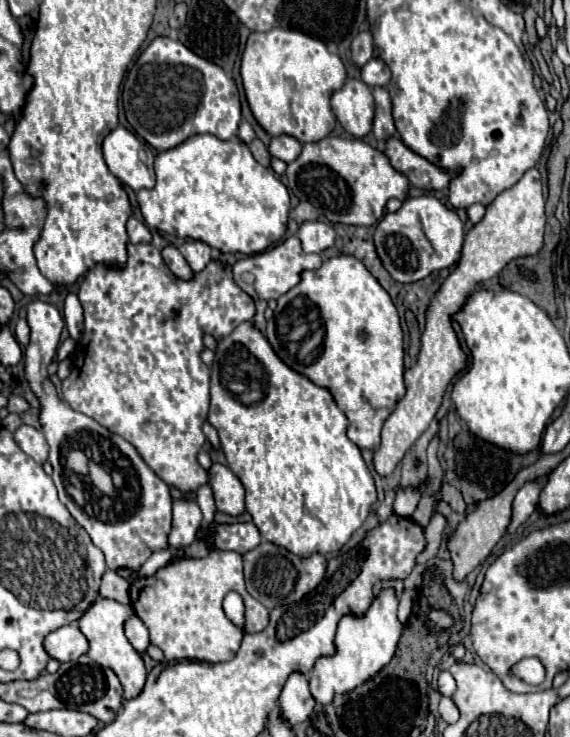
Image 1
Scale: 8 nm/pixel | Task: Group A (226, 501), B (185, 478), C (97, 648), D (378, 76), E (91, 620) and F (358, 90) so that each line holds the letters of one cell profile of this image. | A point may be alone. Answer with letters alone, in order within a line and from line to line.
A
B
C E
D
F

